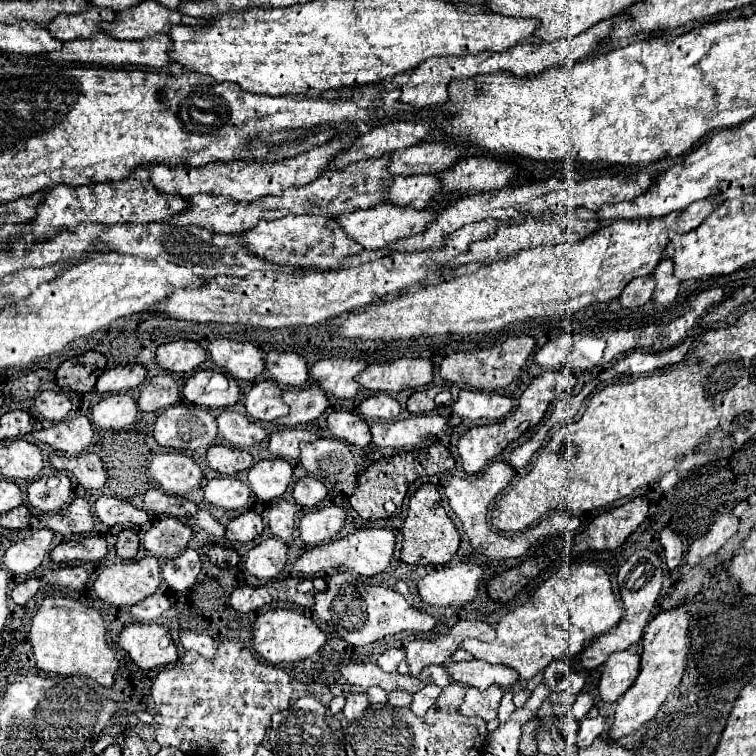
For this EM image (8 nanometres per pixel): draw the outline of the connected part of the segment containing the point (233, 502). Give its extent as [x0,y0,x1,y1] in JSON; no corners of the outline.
[205,477,251,509]

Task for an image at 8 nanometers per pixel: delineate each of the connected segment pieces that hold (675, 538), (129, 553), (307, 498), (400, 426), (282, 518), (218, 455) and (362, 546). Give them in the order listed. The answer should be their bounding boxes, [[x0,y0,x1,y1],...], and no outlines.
[[659,529,683,569],[117,529,139,559],[293,477,327,507],[371,415,445,447],[267,501,299,541],[207,445,253,475],[293,529,395,577]]

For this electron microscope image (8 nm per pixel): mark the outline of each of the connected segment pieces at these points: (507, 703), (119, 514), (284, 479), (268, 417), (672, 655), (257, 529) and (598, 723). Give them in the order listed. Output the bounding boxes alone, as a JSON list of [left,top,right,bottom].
[[497,691,515,723],[95,495,149,525],[249,459,291,499],[245,381,289,421],[607,607,689,741],[225,511,263,543],[575,717,605,747]]

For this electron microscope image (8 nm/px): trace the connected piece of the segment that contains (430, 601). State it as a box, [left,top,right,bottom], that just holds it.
[417,563,481,605]

